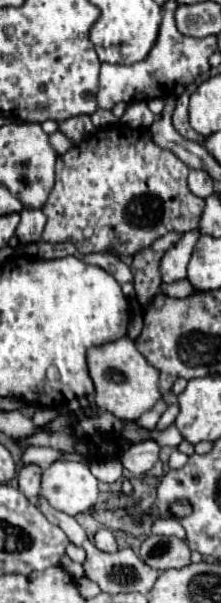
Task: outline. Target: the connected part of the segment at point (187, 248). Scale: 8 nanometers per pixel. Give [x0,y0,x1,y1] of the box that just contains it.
[161,229,201,283]

